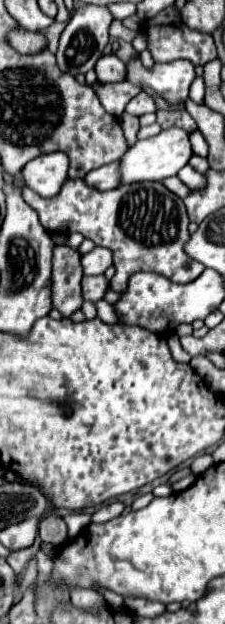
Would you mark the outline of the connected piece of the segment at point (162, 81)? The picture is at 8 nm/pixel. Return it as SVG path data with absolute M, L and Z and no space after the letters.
M139 55L127 61L127 81L141 89L143 87L153 89L171 107L185 105L193 79L195 79L195 65L185 59L155 63L151 69L143 67Z

